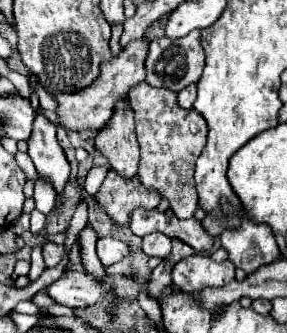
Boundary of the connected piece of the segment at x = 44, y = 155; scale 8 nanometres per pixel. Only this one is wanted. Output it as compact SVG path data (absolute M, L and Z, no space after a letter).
M36 114L32 136L28 138L28 156L40 176L44 176L60 194L70 176L70 164L56 140L56 124L44 114Z

